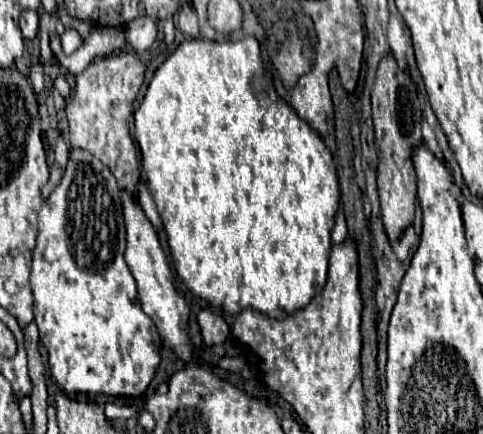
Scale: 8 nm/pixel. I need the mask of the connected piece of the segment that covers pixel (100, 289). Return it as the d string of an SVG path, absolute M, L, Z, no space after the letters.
M71 149L61 183L49 199L45 199L39 211L37 245L33 249L31 265L31 289L35 297L35 323L39 327L39 339L49 353L51 375L67 395L101 393L113 397L139 397L153 381L153 371L161 361L161 339L155 325L141 309L135 279L123 259L123 253L125 223L117 181L109 167L105 167L89 151Z

